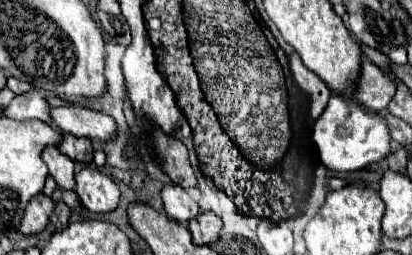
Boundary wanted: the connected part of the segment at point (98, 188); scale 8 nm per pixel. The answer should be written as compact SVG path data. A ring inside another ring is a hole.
M82 168L76 172L76 194L90 212L112 212L118 206L120 190L100 170Z

